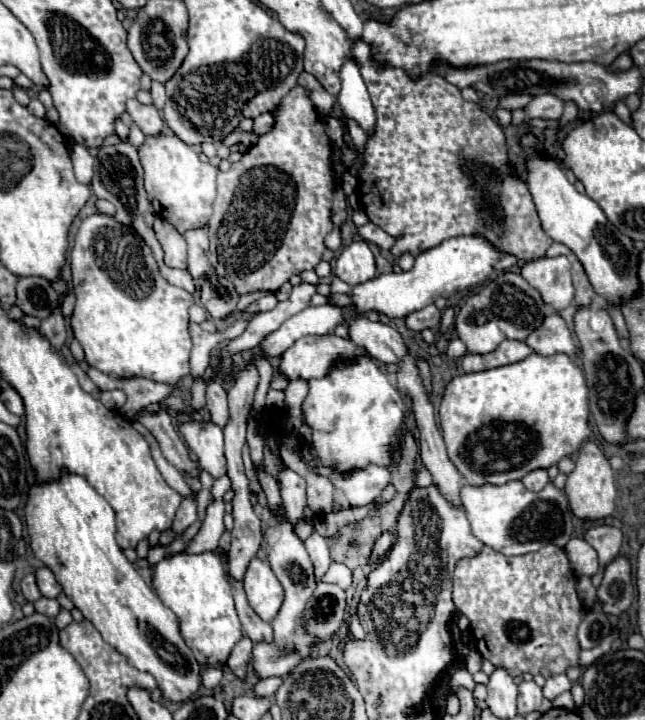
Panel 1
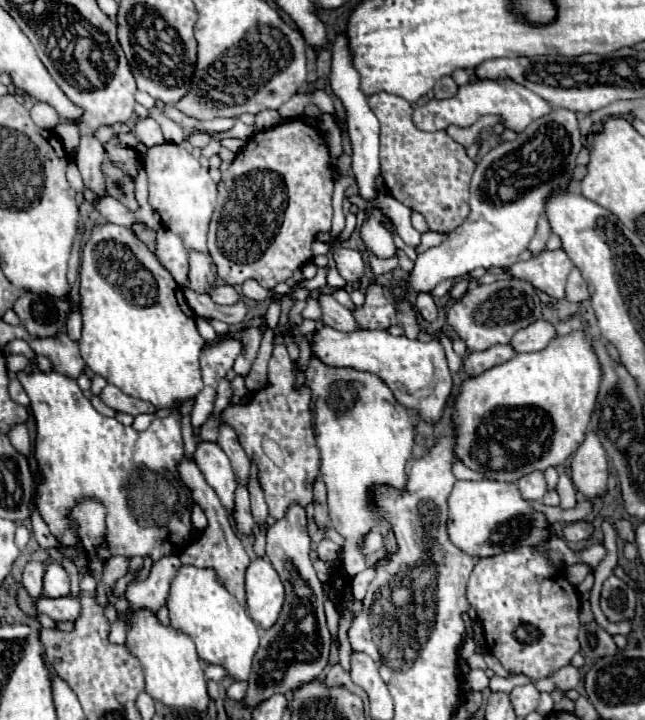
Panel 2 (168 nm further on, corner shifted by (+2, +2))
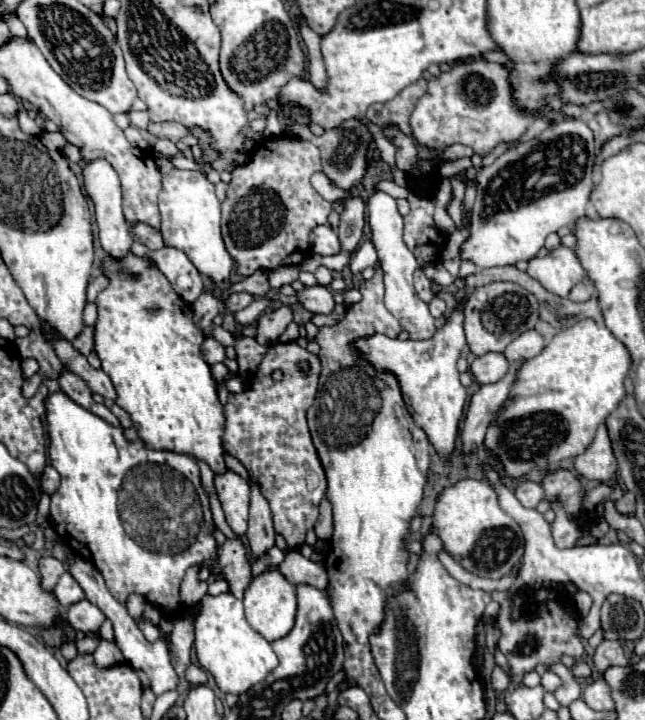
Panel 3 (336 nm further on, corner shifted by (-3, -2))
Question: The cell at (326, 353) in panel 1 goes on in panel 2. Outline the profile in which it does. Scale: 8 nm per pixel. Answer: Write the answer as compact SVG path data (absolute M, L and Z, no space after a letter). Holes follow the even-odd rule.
M323 326L309 336L311 354L331 368L355 368L377 374L395 394L395 398L407 406L415 408L421 418L435 422L441 418L443 406L451 394L451 372L447 368L445 352L439 340L419 342L405 336L391 336L385 330L357 330L341 332L331 326ZM435 382L435 394L427 390Z

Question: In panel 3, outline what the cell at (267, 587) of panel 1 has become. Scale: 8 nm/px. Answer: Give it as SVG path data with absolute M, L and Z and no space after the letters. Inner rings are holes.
M274 568L266 570L260 576L252 578L248 590L244 592L244 606L246 606L246 620L248 624L262 634L268 642L274 642L278 638L284 638L296 618L296 588Z

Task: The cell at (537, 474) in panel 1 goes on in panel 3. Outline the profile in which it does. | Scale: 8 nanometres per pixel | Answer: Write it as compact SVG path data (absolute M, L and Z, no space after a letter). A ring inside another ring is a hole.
M520 482L516 486L516 498L520 500L522 506L536 508L538 502L542 502L542 498L544 498L544 490L538 482Z

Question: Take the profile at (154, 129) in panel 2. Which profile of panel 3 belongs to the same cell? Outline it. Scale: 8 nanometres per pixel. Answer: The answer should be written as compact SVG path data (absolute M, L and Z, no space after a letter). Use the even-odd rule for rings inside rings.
M160 138L160 140L156 140L156 144L154 144L154 148L152 148L154 152L158 152L158 154L164 154L164 156L176 156L178 154L178 148L176 148L176 144L174 142L170 142L170 140L164 140L164 138Z

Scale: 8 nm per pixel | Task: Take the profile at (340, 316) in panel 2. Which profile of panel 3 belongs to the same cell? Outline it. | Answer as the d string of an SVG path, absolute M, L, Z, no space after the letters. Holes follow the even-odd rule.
M304 286L296 292L300 304L312 314L328 314L334 310L334 298L326 286Z

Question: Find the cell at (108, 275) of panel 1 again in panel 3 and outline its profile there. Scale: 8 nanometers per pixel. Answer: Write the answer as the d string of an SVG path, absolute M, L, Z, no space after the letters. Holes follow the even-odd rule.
M128 254L122 260L104 260L104 272L110 278L106 290L98 294L98 320L94 324L96 354L102 360L102 370L110 376L116 388L116 404L122 406L138 432L138 438L146 448L170 450L188 454L196 460L204 460L214 474L228 472L224 462L224 406L218 400L218 386L210 372L210 366L200 356L200 342L204 334L192 322L190 304L184 302L170 286L166 276L158 268L150 268L150 260ZM140 274L138 280L132 276Z

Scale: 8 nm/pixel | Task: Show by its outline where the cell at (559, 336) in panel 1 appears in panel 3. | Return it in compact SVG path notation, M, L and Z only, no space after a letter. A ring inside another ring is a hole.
M528 330L528 332L520 334L520 338L516 338L514 342L510 342L506 346L504 356L508 358L508 362L524 362L524 360L540 354L544 344L546 344L544 338L536 330Z

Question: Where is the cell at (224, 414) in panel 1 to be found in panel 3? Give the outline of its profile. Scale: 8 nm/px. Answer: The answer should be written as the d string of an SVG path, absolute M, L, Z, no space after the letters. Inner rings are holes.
M252 480L252 500L250 500L250 526L246 532L248 546L254 558L264 556L272 546L276 546L276 532L272 526L272 514L268 502L260 494L256 480Z

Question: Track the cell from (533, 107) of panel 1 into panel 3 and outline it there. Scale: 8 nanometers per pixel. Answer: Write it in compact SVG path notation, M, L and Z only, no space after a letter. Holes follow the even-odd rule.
M474 58L458 60L448 72L428 80L426 94L410 114L410 128L414 140L422 146L444 150L452 144L464 144L476 154L486 156L498 144L518 140L534 118L534 114L514 106L506 70L500 64Z

